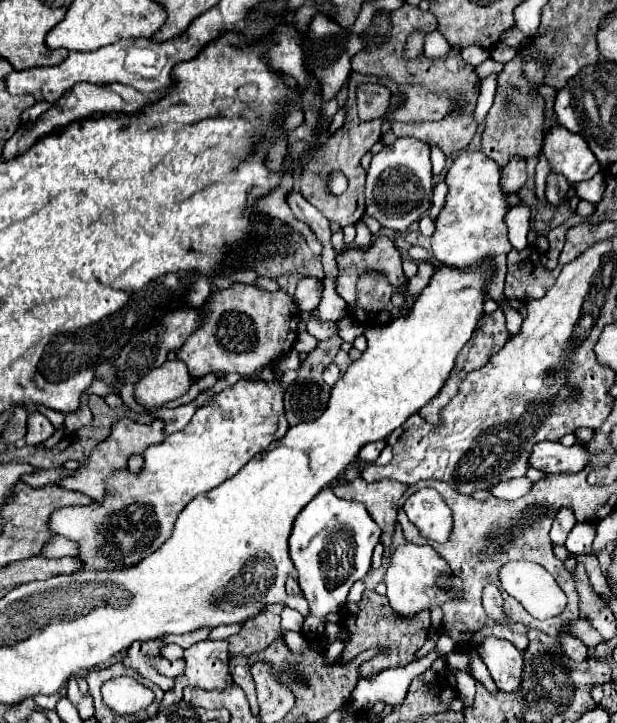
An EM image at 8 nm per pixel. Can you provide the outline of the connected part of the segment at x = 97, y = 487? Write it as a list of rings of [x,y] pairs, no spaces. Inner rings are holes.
[[[123,417],[123,419],[113,423],[111,433],[107,435],[107,439],[91,449],[89,457],[81,463],[81,467],[73,475],[67,475],[57,485],[67,489],[67,491],[79,491],[79,493],[83,493],[83,495],[87,495],[87,497],[91,497],[95,501],[101,501],[101,497],[105,495],[105,483],[101,479],[105,475],[109,475],[109,473],[115,473],[117,469],[125,469],[129,455],[143,453],[149,445],[155,445],[155,443],[159,443],[163,439],[165,439],[165,435],[163,435],[163,421],[161,419],[155,419],[153,423],[145,425],[145,423],[135,423],[135,421],[127,419],[127,417]]]

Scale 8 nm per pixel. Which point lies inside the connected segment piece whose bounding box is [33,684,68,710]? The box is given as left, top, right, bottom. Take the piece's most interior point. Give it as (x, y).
(43, 702)

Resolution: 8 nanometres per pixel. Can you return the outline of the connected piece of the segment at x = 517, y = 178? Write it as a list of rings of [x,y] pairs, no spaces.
[[[515,155],[509,159],[509,163],[503,167],[503,177],[501,177],[501,185],[505,189],[505,193],[515,193],[523,183],[525,183],[525,159]]]

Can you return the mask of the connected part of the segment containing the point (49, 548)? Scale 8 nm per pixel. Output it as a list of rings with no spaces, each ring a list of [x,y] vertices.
[[[49,537],[43,551],[39,555],[51,557],[51,559],[59,559],[59,557],[75,557],[77,555],[77,547],[71,541],[65,541],[65,537]]]

